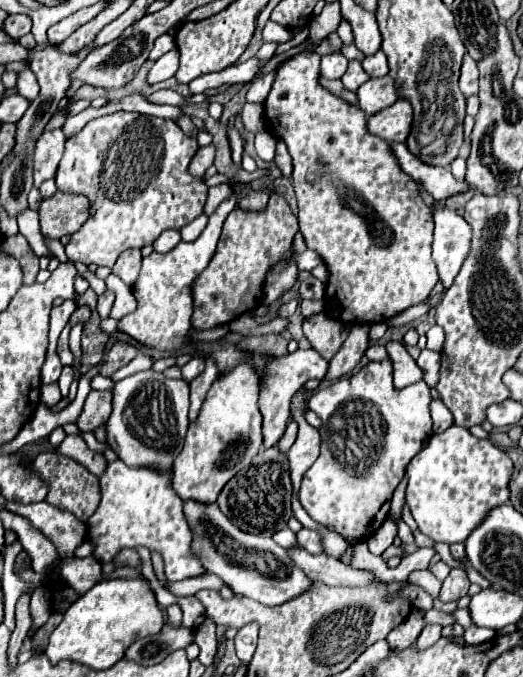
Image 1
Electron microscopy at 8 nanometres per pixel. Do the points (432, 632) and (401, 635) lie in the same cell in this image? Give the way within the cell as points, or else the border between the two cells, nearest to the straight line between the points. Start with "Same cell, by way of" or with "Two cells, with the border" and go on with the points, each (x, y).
Two cells, with the border (413, 646), (416, 643), (418, 636), (420, 636), (421, 631), (424, 629), (424, 626), (427, 623)

